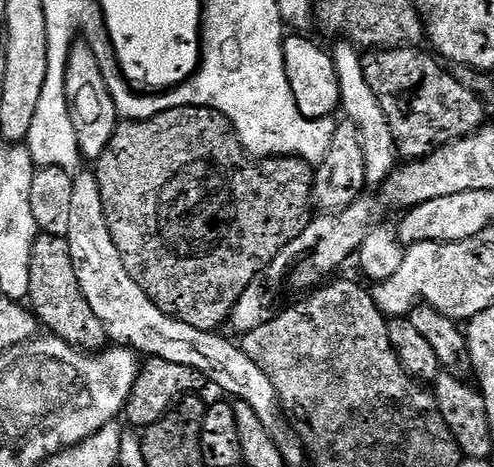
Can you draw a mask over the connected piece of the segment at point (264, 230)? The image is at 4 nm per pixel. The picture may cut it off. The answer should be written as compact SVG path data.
M178 106L155 114L152 118L120 121L119 127L113 132L113 140L109 140L105 152L97 159L94 166L93 173L99 181L101 200L105 204L105 220L109 224L113 244L117 244L117 252L121 252L129 276L133 276L133 280L141 284L141 288L161 312L179 322L193 324L193 328L218 331L219 325L228 321L234 306L241 300L245 288L253 284L258 274L266 274L269 264L273 264L279 253L290 242L297 240L301 232L305 232L313 217L315 170L312 163L308 159L294 156L276 156L262 160L250 157L239 142L239 136L228 118L208 106Z

